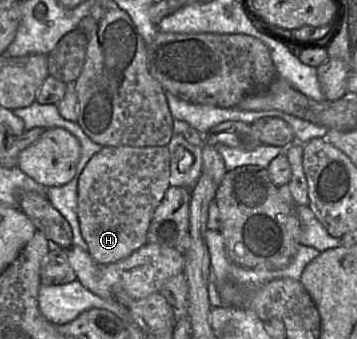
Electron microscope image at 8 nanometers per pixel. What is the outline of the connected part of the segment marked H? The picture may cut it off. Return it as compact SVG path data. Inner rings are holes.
M167 146L103 147L78 180L78 218L88 253L100 265L118 262L147 244L153 214L171 187Z

